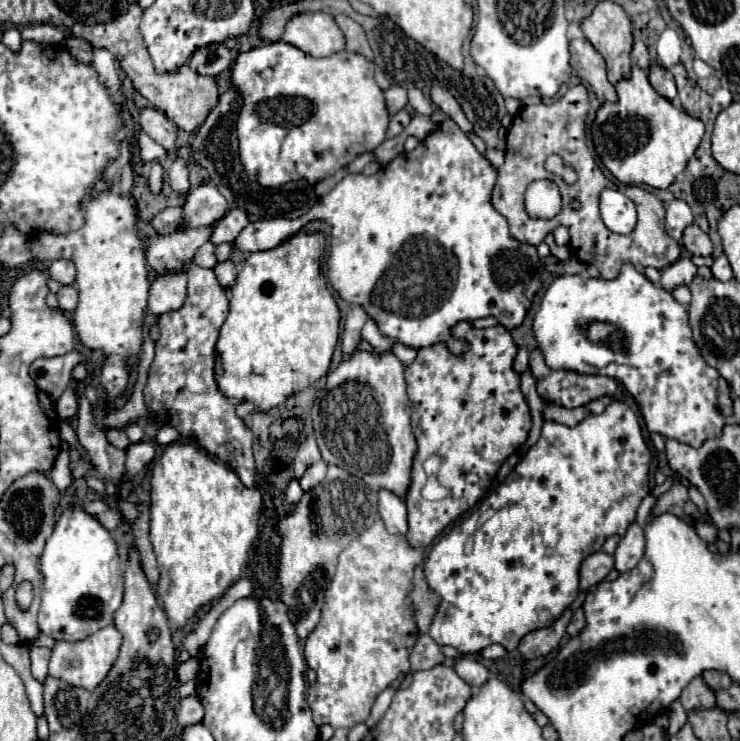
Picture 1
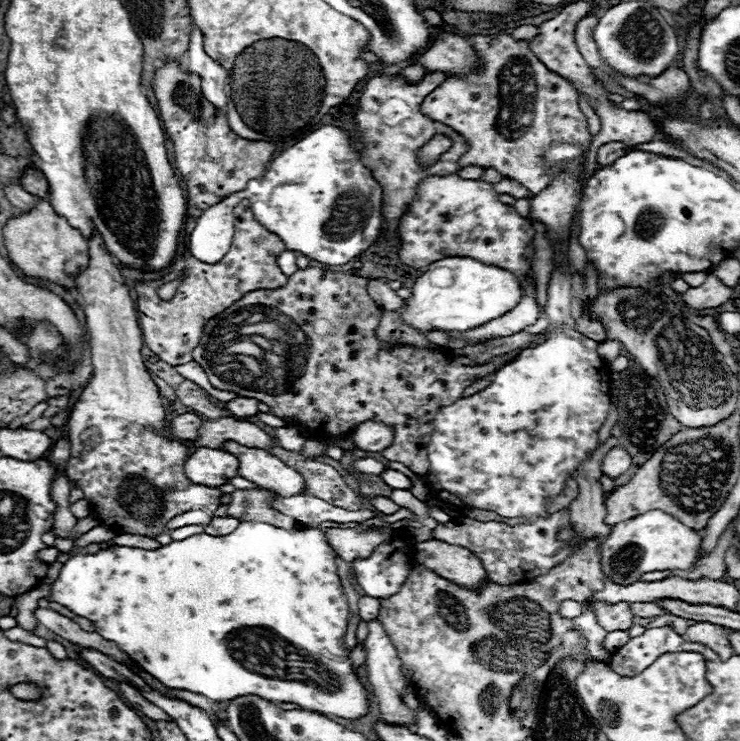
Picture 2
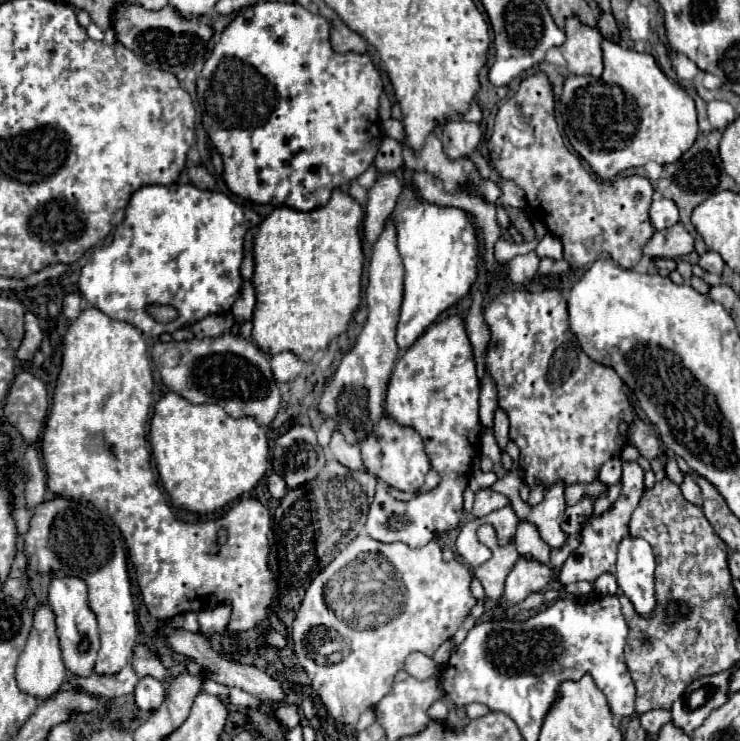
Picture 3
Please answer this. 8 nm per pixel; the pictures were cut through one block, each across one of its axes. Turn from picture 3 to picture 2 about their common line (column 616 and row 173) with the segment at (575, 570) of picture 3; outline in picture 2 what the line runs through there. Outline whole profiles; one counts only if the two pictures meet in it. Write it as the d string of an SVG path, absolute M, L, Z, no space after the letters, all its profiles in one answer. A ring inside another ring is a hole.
M508 34L472 36L470 40L484 62L484 74L464 80L446 78L422 100L420 110L466 138L470 148L460 158L460 168L496 168L502 178L512 178L538 194L550 184L550 170L544 168L542 158L550 142L582 144L582 148L592 142L586 116L578 106L578 92L566 78L548 70L528 50L528 42L518 42Z

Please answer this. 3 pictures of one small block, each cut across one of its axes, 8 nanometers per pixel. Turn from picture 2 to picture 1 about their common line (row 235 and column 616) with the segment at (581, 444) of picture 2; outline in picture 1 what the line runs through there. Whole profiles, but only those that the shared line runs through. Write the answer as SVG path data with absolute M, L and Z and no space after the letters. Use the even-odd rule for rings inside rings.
M634 522L628 526L626 534L618 542L618 548L614 554L614 560L616 560L614 568L618 572L628 572L640 562L642 556L644 556L644 530Z

